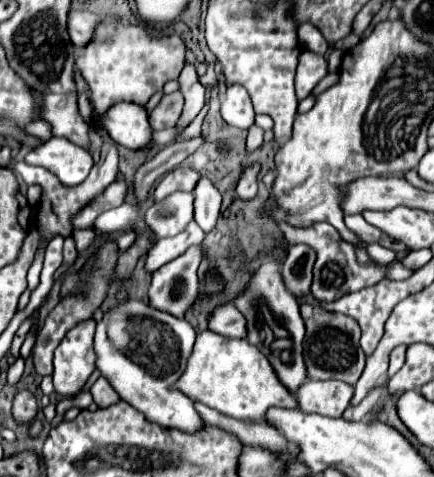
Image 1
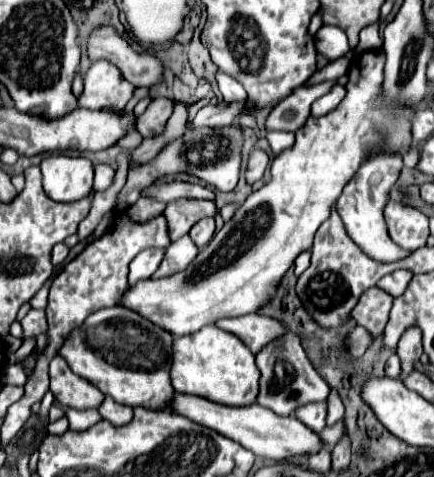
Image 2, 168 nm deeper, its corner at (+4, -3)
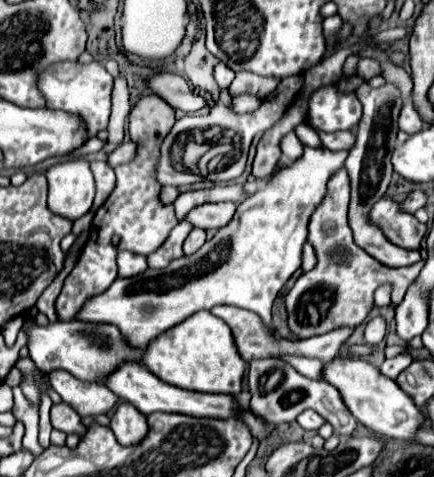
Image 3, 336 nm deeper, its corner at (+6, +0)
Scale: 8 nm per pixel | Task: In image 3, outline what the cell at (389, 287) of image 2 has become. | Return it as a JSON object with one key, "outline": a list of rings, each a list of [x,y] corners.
{"outline":[[[383,284],[381,288],[377,288],[375,290],[375,304],[379,306],[379,308],[383,308],[383,306],[387,306],[389,302],[391,302],[391,286],[389,284]]]}

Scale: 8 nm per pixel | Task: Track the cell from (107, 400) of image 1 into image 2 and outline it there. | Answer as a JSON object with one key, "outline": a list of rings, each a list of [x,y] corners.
{"outline":[[[105,397],[99,407],[99,413],[103,415],[103,419],[107,419],[113,425],[127,425],[127,423],[131,423],[133,409],[115,403],[111,397]]]}

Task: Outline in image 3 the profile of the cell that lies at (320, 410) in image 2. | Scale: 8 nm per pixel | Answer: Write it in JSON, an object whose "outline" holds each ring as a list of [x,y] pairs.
{"outline":[[[305,410],[305,412],[301,412],[301,416],[297,416],[297,420],[299,420],[299,426],[303,428],[303,430],[319,430],[319,426],[325,422],[321,416],[317,416],[317,412],[313,412],[313,410]]]}

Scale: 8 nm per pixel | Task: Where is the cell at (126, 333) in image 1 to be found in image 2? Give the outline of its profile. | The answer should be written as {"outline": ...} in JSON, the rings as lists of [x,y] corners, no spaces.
{"outline":[[[107,307],[89,315],[83,325],[75,327],[59,347],[61,355],[71,371],[91,385],[95,385],[103,395],[113,397],[117,403],[129,407],[147,407],[147,409],[167,409],[175,393],[169,381],[171,367],[171,349],[173,337],[135,315],[123,307]]]}

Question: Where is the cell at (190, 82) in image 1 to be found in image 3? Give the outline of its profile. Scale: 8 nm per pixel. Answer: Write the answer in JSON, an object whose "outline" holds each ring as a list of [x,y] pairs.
{"outline":[[[127,140],[123,142],[121,146],[117,146],[111,156],[109,156],[109,166],[117,166],[117,164],[125,164],[125,162],[131,162],[133,158],[137,156],[137,144]]]}

